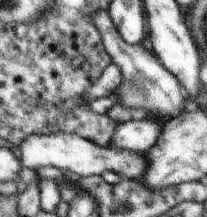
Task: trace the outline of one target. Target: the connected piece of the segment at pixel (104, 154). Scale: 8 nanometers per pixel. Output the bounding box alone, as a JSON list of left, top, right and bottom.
[19,132,146,180]

